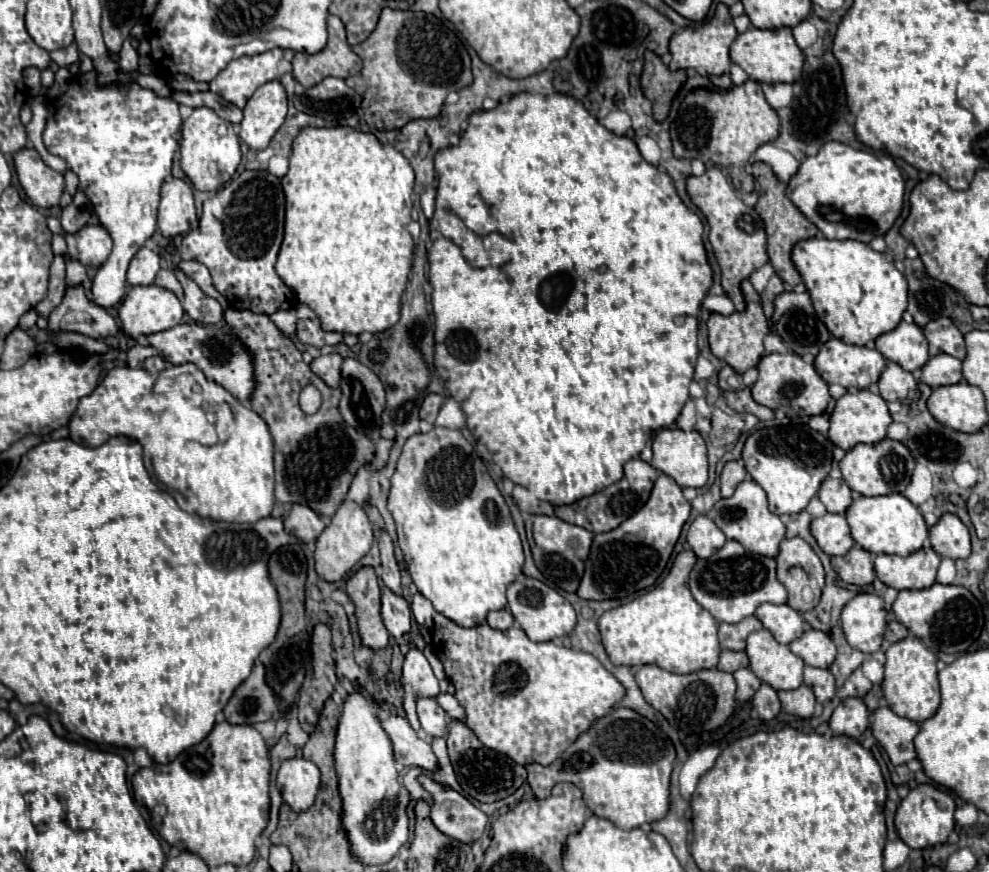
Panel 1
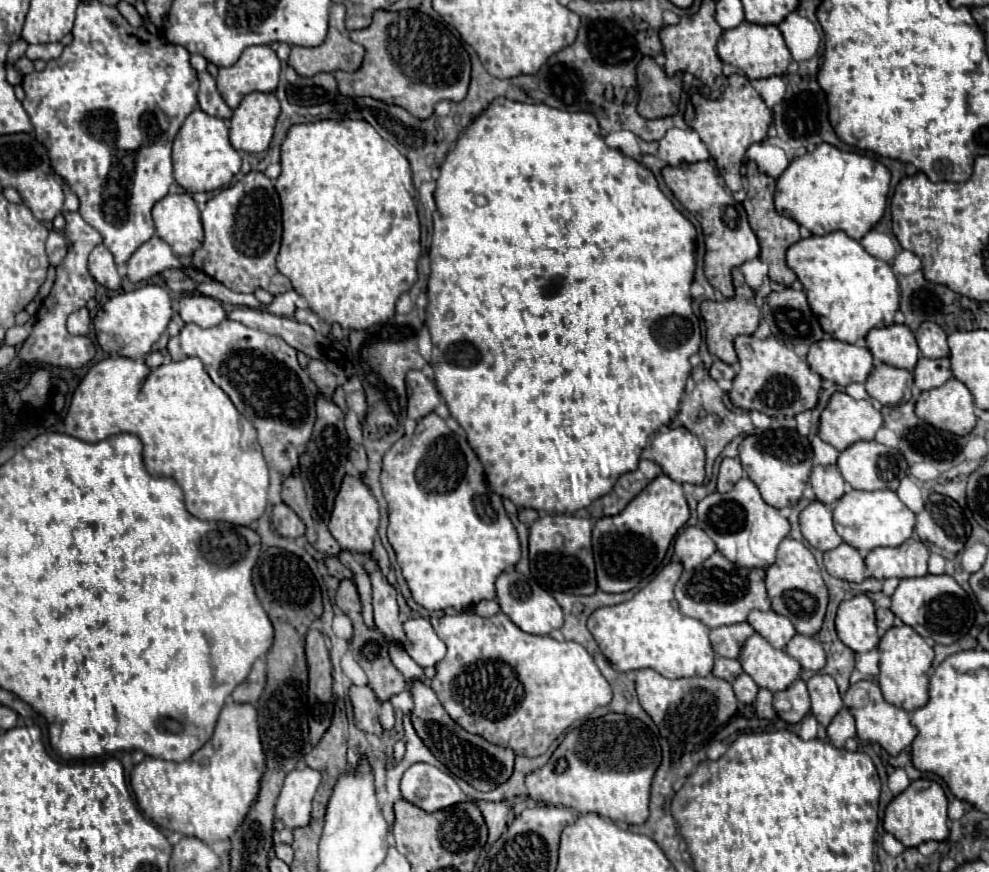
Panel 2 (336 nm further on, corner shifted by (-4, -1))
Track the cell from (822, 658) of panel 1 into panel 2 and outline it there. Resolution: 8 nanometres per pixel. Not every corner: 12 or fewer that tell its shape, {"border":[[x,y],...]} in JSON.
{"border":[[794,635],[786,653],[802,669],[820,671],[826,665],[822,643]]}

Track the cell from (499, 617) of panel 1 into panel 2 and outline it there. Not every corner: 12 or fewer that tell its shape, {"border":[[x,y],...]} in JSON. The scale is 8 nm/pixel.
{"border":[[480,601],[474,607],[480,617],[492,617],[500,611],[496,601]]}

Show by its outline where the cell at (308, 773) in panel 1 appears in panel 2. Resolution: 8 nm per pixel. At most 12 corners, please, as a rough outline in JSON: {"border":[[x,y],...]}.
{"border":[[294,769],[276,799],[286,827],[306,827],[320,785],[316,769]]}

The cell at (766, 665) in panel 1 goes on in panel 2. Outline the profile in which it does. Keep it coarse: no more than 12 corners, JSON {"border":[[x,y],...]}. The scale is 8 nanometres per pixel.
{"border":[[758,633],[738,661],[758,687],[788,689],[800,663]]}

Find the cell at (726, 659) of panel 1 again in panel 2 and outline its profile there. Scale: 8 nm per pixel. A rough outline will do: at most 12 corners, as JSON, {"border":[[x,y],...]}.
{"border":[[718,655],[712,673],[732,683],[742,673],[738,659]]}

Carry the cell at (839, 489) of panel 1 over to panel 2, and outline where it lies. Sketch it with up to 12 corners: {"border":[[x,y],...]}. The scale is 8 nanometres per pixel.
{"border":[[814,467],[810,485],[824,505],[846,493],[846,481],[832,467]]}

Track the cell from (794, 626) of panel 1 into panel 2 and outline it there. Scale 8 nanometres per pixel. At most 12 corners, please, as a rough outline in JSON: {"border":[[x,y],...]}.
{"border":[[754,609],[748,623],[776,649],[796,635],[776,611]]}

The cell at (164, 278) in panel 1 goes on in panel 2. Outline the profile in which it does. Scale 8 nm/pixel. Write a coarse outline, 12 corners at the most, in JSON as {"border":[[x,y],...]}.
{"border":[[202,293],[184,295],[184,323],[214,327],[226,319],[220,301]]}

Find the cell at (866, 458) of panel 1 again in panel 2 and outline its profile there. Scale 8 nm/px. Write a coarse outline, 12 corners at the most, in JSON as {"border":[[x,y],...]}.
{"border":[[858,441],[840,453],[846,483],[896,491],[908,463],[900,449]]}

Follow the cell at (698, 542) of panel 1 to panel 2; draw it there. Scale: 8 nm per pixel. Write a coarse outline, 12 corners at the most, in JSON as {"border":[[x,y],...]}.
{"border":[[688,527],[676,537],[674,551],[686,571],[714,551],[702,527]]}

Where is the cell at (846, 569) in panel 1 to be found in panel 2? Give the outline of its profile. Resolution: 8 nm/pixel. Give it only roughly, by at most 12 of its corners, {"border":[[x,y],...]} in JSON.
{"border":[[848,543],[824,553],[832,577],[848,583],[866,579],[866,563]]}

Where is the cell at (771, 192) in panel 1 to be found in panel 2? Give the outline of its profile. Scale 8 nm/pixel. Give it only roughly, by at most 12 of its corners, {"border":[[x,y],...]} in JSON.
{"border":[[748,161],[746,201],[768,277],[796,281],[786,251],[800,225],[774,209],[776,181]]}

